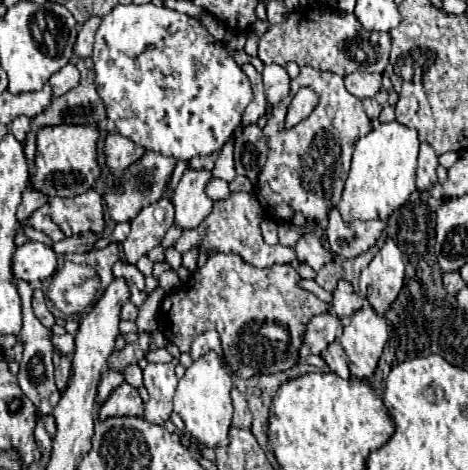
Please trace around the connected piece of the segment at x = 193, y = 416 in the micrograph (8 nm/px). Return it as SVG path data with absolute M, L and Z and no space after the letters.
M208 352L202 358L198 358L186 370L184 378L178 382L176 396L174 396L174 410L184 420L186 432L208 448L228 444L228 430L232 420L230 388L232 388L232 376L220 364L220 358L214 352Z

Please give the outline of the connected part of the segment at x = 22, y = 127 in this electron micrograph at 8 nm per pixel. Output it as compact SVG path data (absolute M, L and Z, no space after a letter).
M18 116L18 118L10 124L10 130L12 130L12 134L14 134L14 138L16 138L18 142L24 142L26 134L30 132L30 118L28 118L28 116Z

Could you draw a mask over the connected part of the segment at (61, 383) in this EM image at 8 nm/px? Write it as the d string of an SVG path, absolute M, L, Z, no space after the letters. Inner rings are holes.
M54 350L54 376L56 376L56 386L60 392L66 390L66 384L72 376L72 362L68 356L64 356L60 350Z

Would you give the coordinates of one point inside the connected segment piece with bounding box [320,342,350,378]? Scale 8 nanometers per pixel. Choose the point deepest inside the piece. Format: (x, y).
(335, 357)

